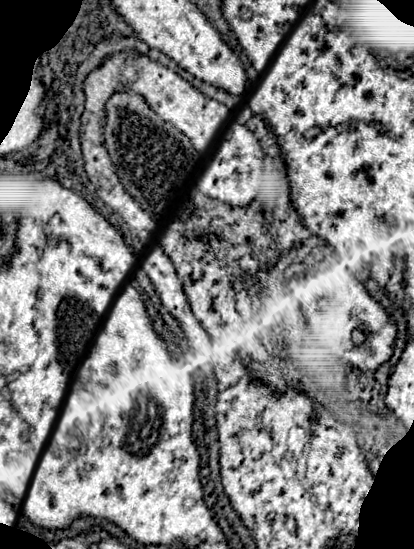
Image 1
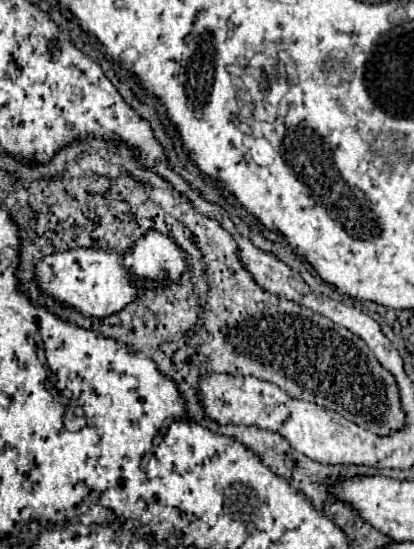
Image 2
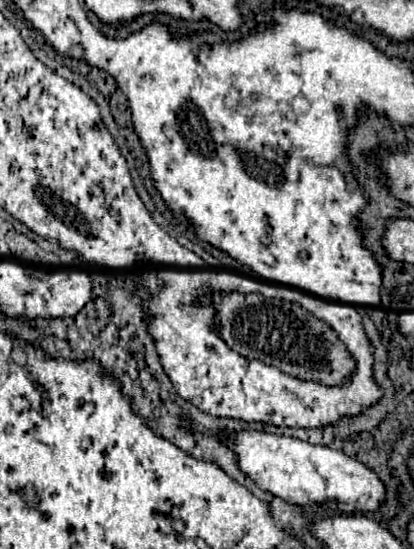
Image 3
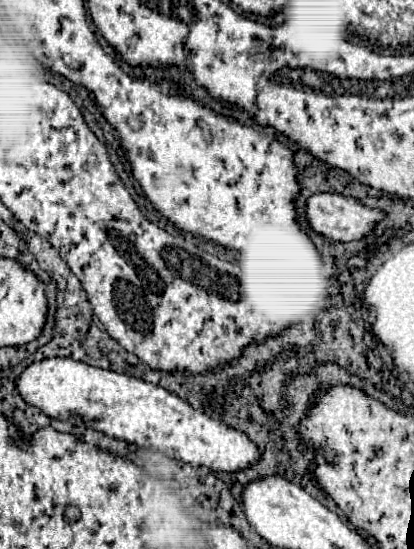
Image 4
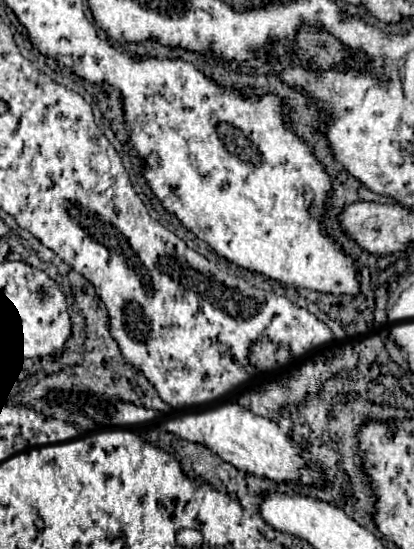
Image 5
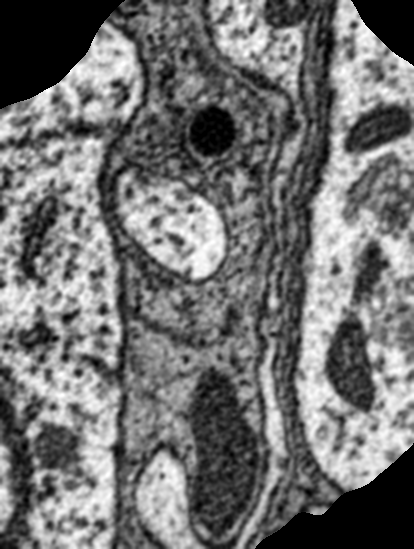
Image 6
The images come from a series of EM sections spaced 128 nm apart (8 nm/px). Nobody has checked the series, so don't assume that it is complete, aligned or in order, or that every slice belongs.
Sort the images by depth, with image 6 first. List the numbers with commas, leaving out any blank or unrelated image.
6, 2, 1, 3, 5, 4

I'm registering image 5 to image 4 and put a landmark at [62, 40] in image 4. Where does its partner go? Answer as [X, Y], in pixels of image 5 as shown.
[63, 45]

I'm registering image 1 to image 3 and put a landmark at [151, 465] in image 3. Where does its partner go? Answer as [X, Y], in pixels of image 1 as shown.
[322, 113]

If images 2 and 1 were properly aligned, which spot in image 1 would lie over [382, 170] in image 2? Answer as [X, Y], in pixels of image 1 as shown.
[11, 306]

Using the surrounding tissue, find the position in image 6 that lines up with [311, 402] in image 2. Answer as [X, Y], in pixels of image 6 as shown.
[177, 436]

